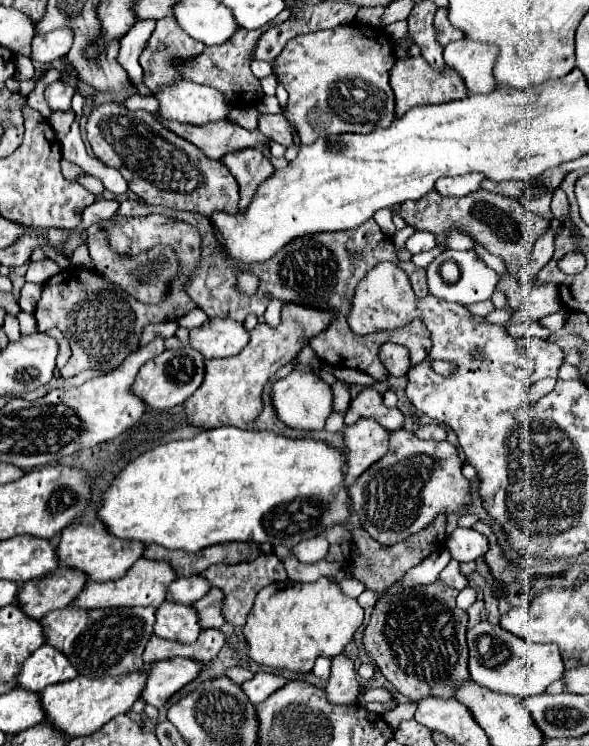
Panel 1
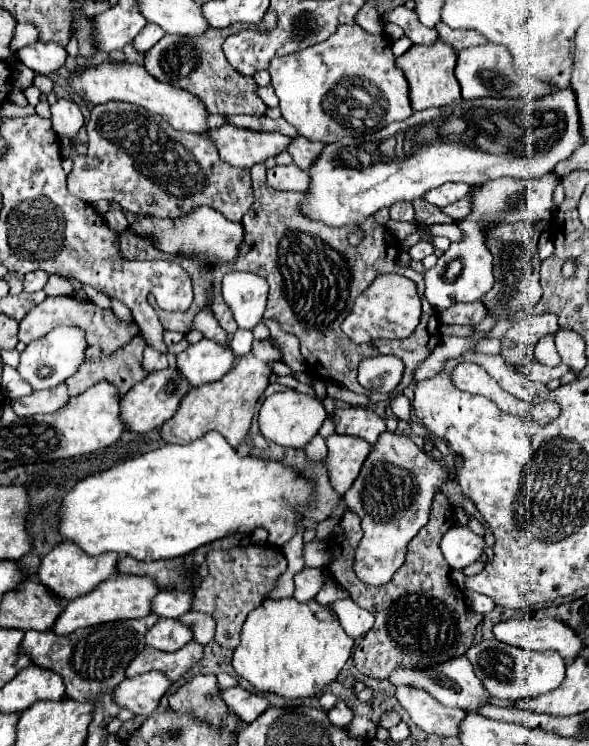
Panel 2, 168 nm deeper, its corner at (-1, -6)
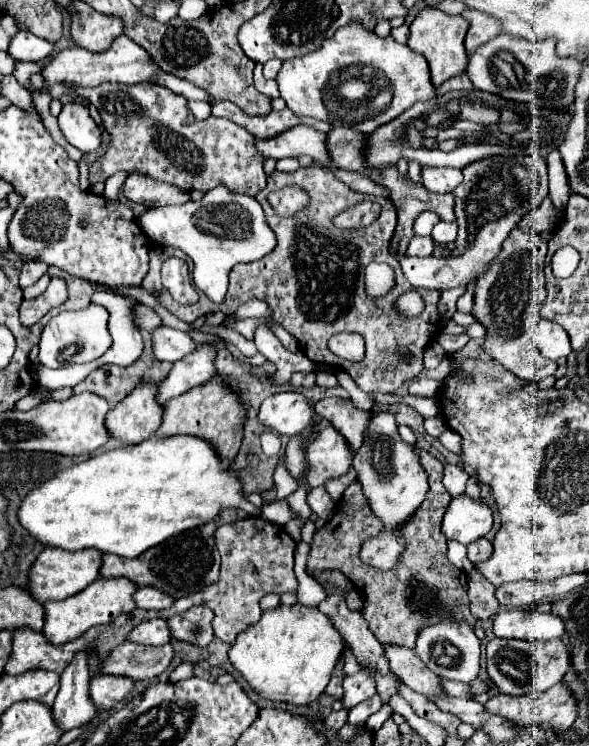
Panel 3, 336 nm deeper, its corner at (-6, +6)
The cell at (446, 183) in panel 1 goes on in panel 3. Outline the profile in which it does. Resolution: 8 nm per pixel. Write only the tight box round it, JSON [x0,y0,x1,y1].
[421,168,463,194]

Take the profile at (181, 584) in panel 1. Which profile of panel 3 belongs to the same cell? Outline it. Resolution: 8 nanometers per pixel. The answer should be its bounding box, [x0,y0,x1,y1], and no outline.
[133,588,173,610]

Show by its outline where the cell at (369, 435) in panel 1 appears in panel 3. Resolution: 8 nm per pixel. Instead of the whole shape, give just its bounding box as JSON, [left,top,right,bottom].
[305,426,353,486]

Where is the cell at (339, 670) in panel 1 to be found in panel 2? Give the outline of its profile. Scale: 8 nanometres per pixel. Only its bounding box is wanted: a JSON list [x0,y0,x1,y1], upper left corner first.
[328,698,354,728]

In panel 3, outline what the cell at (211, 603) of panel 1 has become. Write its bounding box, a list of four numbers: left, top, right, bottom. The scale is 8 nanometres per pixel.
[167,606,213,648]

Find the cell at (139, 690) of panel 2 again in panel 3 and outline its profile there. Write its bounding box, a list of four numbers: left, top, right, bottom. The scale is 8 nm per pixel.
[89,676,133,710]

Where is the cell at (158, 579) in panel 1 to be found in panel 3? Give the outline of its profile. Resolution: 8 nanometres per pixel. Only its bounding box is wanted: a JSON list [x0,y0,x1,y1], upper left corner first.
[41,578,137,644]

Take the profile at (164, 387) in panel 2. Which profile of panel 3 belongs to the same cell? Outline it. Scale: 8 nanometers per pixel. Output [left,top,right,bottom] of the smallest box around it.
[105,384,163,444]

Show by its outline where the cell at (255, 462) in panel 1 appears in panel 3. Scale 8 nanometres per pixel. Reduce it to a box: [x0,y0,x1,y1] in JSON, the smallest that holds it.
[17,436,261,558]

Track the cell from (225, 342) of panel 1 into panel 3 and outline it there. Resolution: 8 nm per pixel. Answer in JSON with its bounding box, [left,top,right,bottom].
[157,344,217,404]

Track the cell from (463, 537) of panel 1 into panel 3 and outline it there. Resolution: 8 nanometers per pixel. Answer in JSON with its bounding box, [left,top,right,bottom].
[443,494,493,544]

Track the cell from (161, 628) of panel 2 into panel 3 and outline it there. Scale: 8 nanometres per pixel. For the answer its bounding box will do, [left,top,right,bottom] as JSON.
[127,618,171,646]

